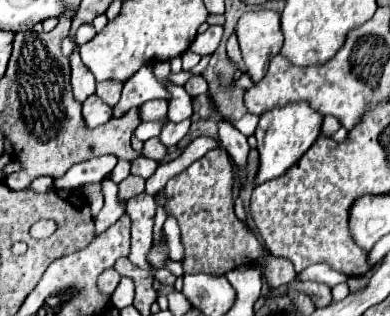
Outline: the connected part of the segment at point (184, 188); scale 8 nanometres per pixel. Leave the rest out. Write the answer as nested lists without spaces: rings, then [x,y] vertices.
[[[217,147],[213,151],[209,151],[205,157],[201,157],[199,161],[195,161],[193,165],[189,165],[183,173],[175,175],[173,179],[169,179],[167,187],[165,187],[165,193],[169,195],[169,201],[167,201],[167,215],[175,215],[177,221],[179,221],[179,227],[181,227],[181,241],[185,245],[185,261],[183,261],[183,267],[185,267],[185,273],[209,273],[209,275],[225,275],[227,271],[239,267],[239,265],[251,265],[251,263],[257,263],[257,259],[265,266],[265,277],[267,283],[272,287],[277,288],[281,285],[287,285],[295,279],[295,270],[293,264],[285,258],[275,257],[271,253],[266,253],[261,249],[257,237],[249,231],[249,227],[245,223],[241,223],[237,217],[235,217],[235,211],[233,211],[233,167],[231,167],[231,161],[229,161],[229,155],[223,147]]]

